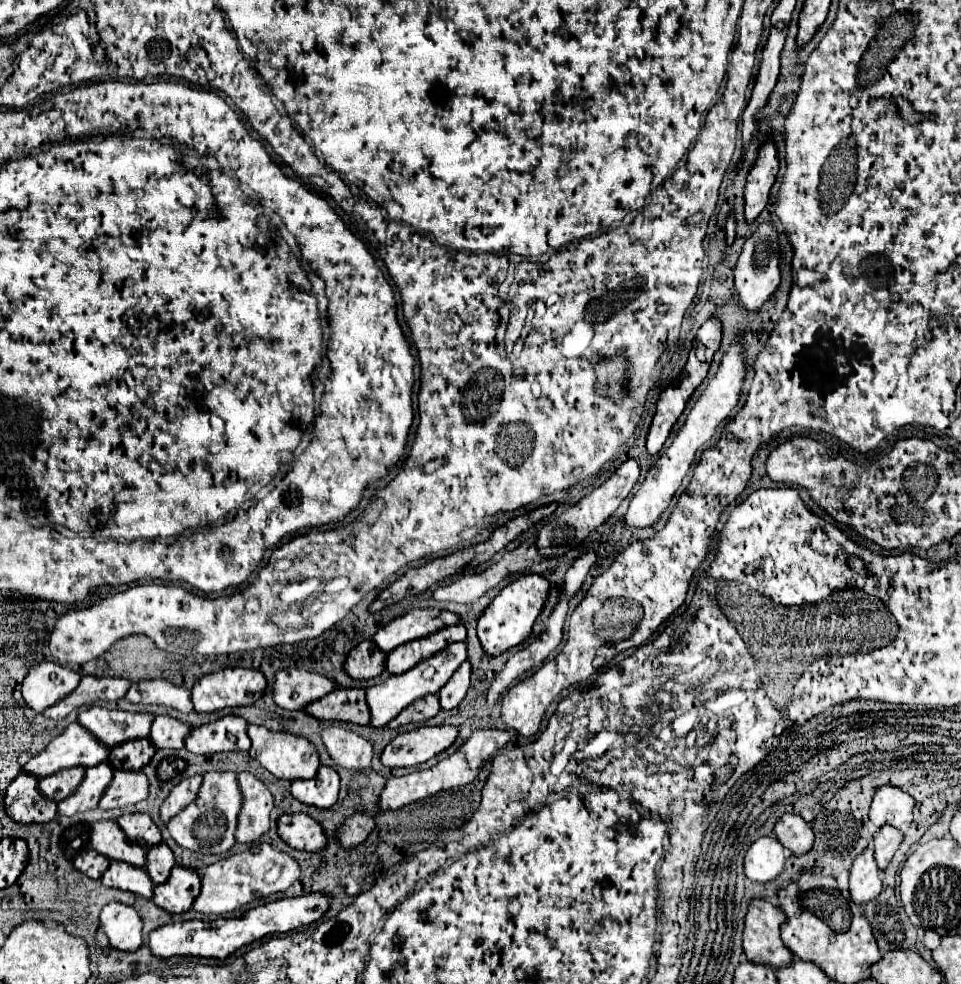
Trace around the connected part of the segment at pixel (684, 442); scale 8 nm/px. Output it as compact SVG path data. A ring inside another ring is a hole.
M733 342L731 348L725 352L723 362L719 372L715 374L715 378L709 380L705 392L699 396L699 400L693 404L685 424L681 426L679 434L675 436L673 444L659 454L659 460L655 466L649 468L645 482L641 484L641 488L637 490L637 494L631 498L629 510L625 514L625 526L627 528L645 528L651 526L659 520L659 516L667 510L673 494L679 490L691 462L695 460L695 454L711 440L711 436L715 434L717 426L729 418L729 414L735 410L737 400L739 400L739 392L743 386L743 378L745 378L745 356L743 356L743 344L741 342Z

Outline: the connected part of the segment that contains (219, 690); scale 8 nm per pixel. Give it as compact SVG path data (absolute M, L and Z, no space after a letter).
M227 668L203 676L191 690L191 700L197 714L217 712L221 708L251 706L263 696L267 682L257 670Z

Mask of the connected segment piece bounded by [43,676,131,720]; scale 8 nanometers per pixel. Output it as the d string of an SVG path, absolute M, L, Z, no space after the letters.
M83 676L79 682L79 690L71 694L71 698L65 698L59 702L59 706L51 706L51 710L45 710L43 714L53 720L65 718L71 710L91 704L95 700L119 700L129 690L131 682L123 678L95 678L95 676Z

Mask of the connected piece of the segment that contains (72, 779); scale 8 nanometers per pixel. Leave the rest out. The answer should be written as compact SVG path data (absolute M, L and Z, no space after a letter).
M67 768L67 770L59 770L47 778L41 778L37 788L41 794L45 794L49 800L53 802L61 802L65 800L69 794L75 792L75 788L81 784L85 776L85 768Z

